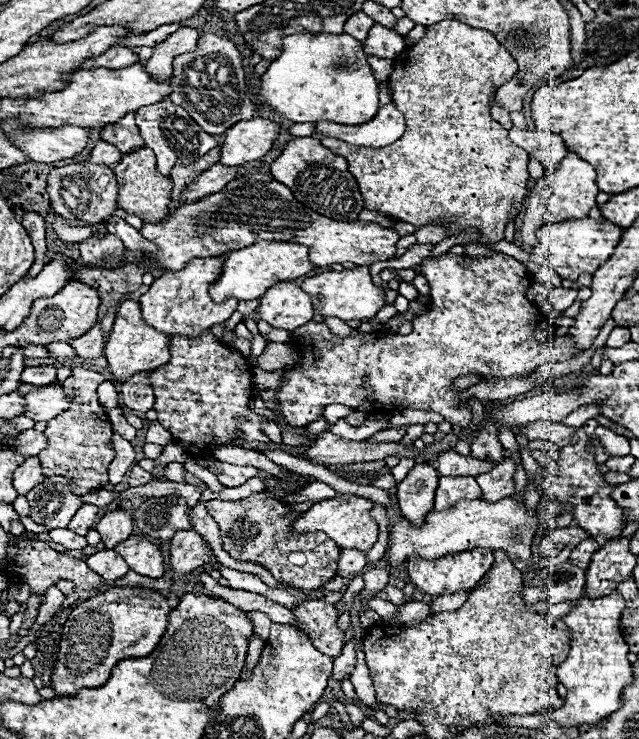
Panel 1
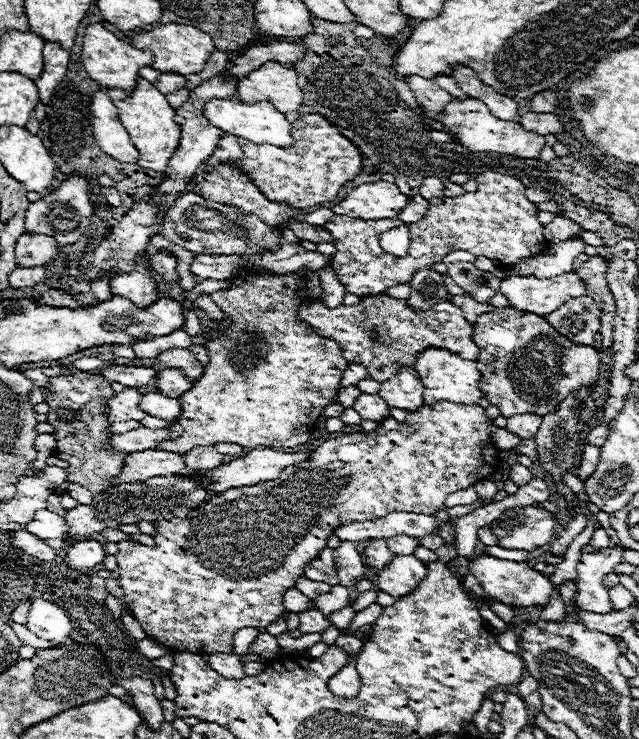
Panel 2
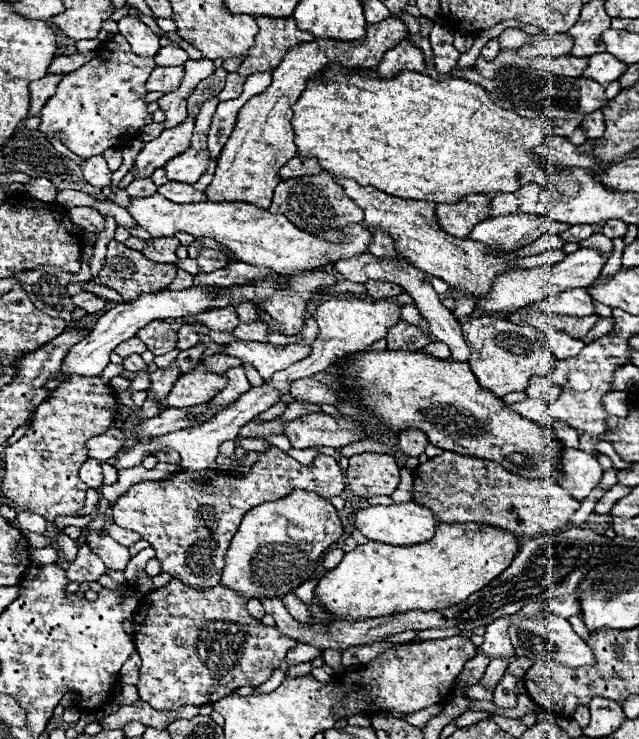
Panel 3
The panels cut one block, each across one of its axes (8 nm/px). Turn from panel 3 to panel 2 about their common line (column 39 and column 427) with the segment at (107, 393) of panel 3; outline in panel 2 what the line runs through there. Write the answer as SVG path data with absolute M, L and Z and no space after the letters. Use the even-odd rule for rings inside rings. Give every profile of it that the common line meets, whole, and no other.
M436 402L434 406L422 406L418 412L406 412L408 422L400 424L394 418L386 418L378 430L374 430L372 434L364 434L364 432L356 432L356 434L344 434L332 440L322 442L318 448L310 450L310 458L308 462L298 462L296 466L288 466L288 470L280 472L280 478L272 480L272 482L258 482L256 486L240 486L240 488L230 488L224 490L218 496L208 498L208 502L200 504L198 508L192 510L192 514L188 518L170 518L168 522L160 522L154 526L156 536L154 542L156 546L138 546L134 542L118 542L118 552L116 552L116 560L118 560L118 574L120 574L120 586L124 590L124 596L128 600L128 606L134 614L134 618L140 622L140 626L144 628L144 632L158 644L166 646L172 652L192 652L192 654L214 654L214 652L232 652L232 638L240 628L266 628L268 624L276 622L280 618L280 614L284 612L284 604L282 604L282 592L286 588L294 588L296 580L300 576L304 576L304 566L308 566L308 562L312 558L316 558L316 554L320 554L320 550L324 550L326 540L334 534L336 528L340 528L342 524L348 522L366 522L366 520L376 520L376 518L384 518L390 512L416 512L416 514L436 514L438 510L442 510L442 504L446 500L448 494L454 494L458 490L464 490L484 478L488 478L494 470L496 470L496 462L498 462L498 450L492 444L492 434L496 432L496 426L488 422L484 408L476 406L476 404L452 404L452 402Z

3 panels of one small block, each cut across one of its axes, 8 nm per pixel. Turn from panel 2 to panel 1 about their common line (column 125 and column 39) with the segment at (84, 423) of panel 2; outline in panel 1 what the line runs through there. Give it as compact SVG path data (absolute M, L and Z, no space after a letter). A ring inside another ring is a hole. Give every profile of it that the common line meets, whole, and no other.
M78 366L72 370L72 376L64 380L64 392L70 396L70 408L48 422L48 428L44 432L48 438L48 446L46 450L42 450L42 454L38 454L44 478L52 476L68 478L70 490L74 490L74 494L78 496L98 490L100 486L106 486L108 466L114 460L114 448L110 442L112 438L110 420L96 396L96 388L104 380L106 380L104 374L98 374L94 370Z

